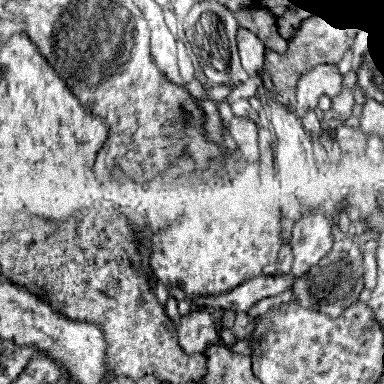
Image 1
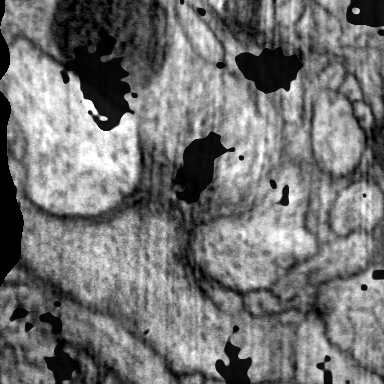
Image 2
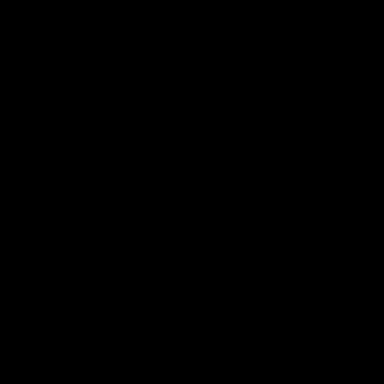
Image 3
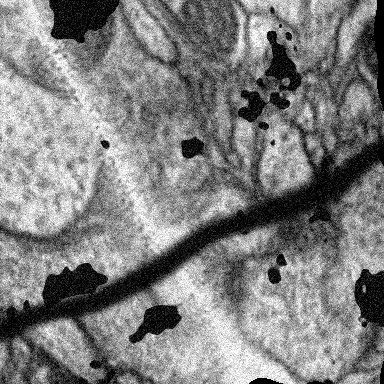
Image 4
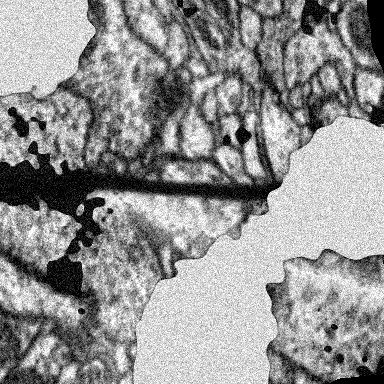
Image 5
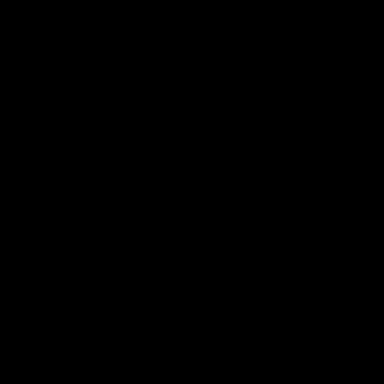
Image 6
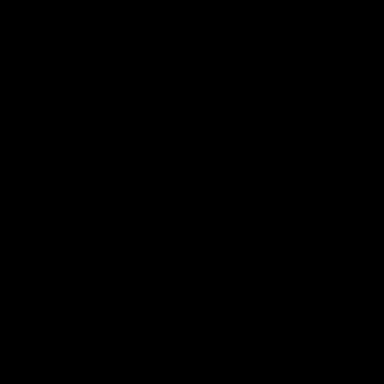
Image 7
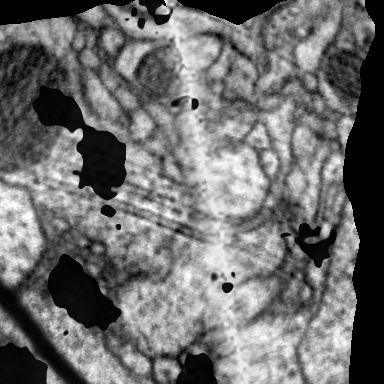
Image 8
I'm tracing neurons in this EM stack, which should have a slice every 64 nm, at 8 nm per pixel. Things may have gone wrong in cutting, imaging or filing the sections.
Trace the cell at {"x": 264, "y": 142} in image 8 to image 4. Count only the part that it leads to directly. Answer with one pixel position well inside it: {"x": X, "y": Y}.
{"x": 305, "y": 118}

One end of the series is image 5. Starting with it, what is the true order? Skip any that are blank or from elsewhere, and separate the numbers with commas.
5, 1, 4, 2, 8

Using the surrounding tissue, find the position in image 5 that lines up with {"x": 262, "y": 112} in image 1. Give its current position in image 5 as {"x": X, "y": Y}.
{"x": 252, "y": 92}

